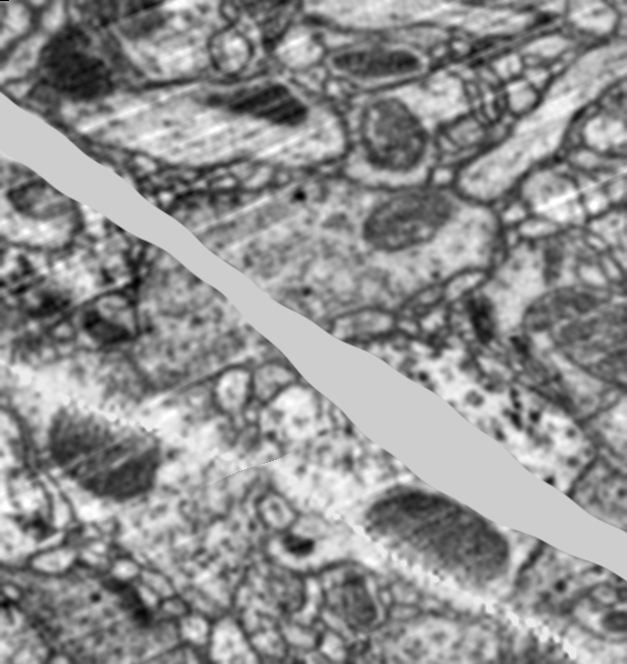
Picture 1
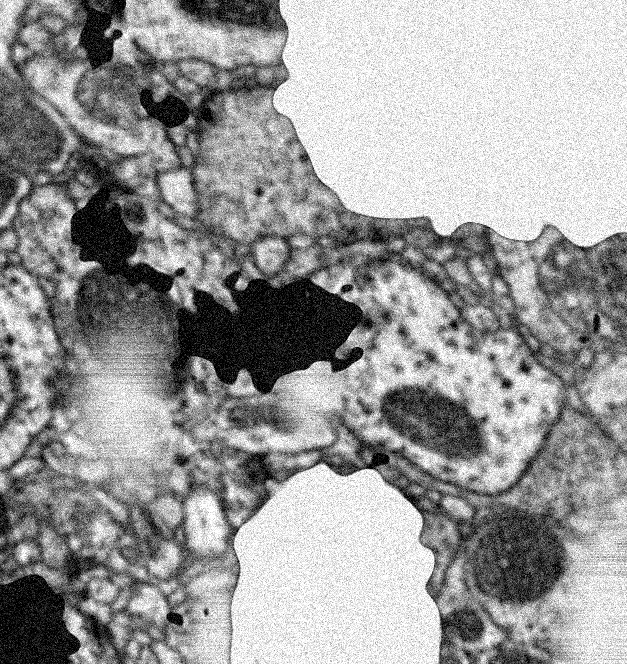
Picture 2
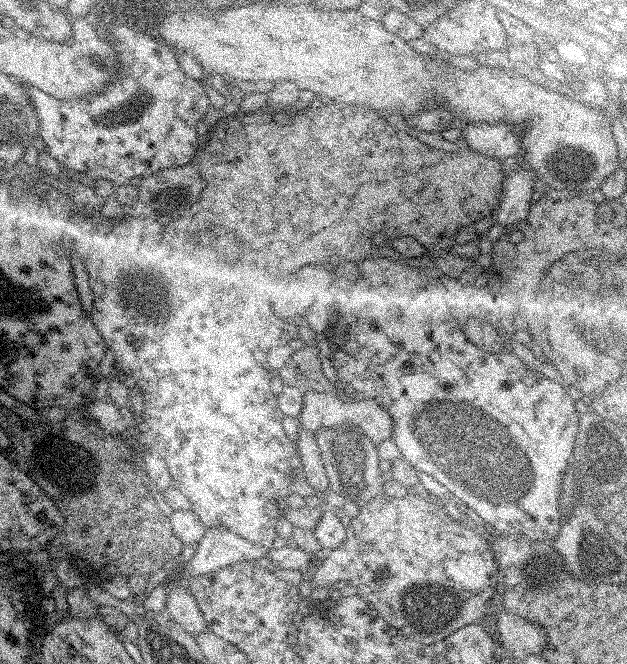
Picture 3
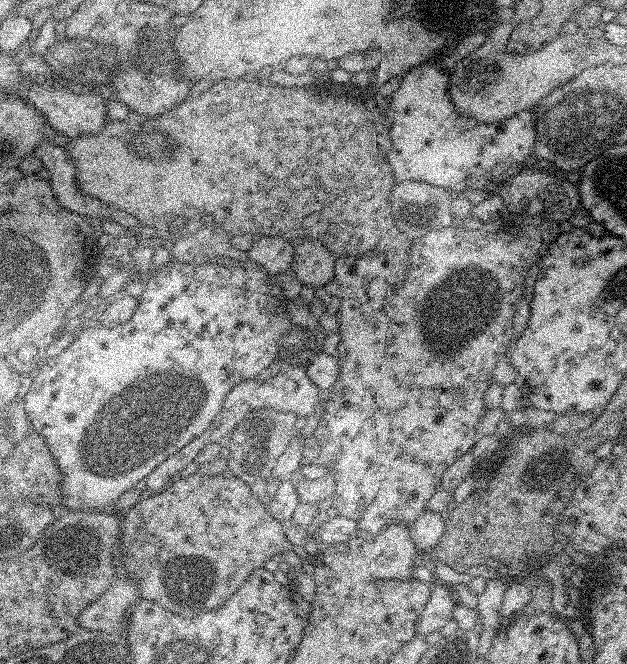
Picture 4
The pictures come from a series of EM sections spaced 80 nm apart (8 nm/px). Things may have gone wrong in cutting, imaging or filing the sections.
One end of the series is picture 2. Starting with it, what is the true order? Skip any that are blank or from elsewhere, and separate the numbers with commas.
2, 1, 4, 3

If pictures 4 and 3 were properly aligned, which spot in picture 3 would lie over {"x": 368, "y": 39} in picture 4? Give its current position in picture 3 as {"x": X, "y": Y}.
{"x": 210, "y": 63}

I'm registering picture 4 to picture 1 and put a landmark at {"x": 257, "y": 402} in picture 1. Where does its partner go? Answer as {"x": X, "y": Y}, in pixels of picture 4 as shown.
{"x": 291, "y": 268}

